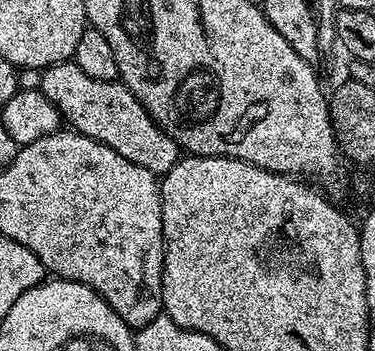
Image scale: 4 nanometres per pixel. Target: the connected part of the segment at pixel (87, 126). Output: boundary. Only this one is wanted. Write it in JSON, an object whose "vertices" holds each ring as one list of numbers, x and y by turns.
{"vertices":[[74,60,62,61,56,65,50,65,47,69,38,74,39,82,37,88,40,93,57,107,60,118,67,121,72,130,81,135,85,135,94,141,100,141,101,144,107,145,117,155,129,159,129,163,145,167,149,172,162,175,168,173,174,165,181,159,181,150,179,145,169,136,165,130,160,129,157,122,145,111,142,103,127,90,127,86,122,81,102,81,101,79,89,79,81,67,77,67]]}

